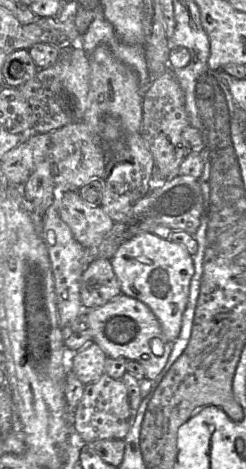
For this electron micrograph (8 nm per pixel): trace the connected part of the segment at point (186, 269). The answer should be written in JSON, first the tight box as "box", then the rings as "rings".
{"box":[111,232,194,343],"rings":[[[142,232],[121,244],[111,258],[122,294],[146,304],[158,319],[165,337],[173,343],[180,334],[189,301],[190,283],[194,275],[193,257],[182,244],[152,232]]]}

